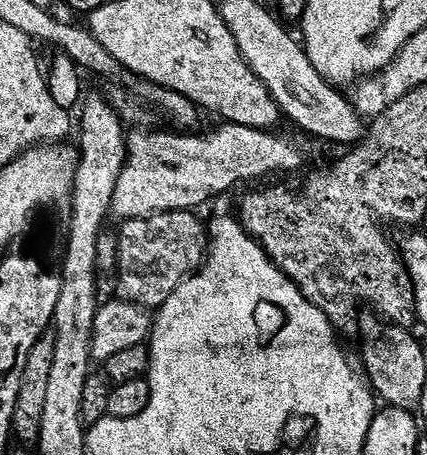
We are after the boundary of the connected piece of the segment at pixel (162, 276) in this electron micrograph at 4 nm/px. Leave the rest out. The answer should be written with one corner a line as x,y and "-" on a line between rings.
194,211
162,212
136,220
124,220
118,229
119,274
116,278
118,299
157,310
169,294
192,272
198,272
209,247
208,229

